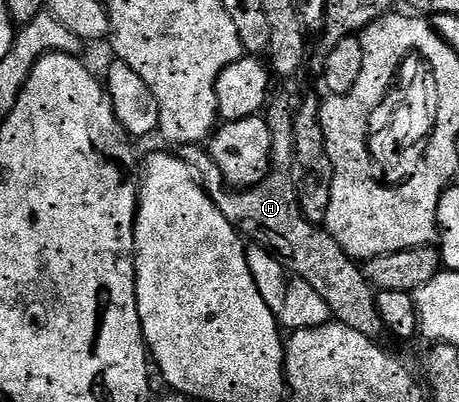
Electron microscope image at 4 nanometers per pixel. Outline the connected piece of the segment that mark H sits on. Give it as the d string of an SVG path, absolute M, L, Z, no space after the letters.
M285 96L275 97L268 103L263 117L269 125L272 137L270 148L270 172L265 180L255 186L234 188L228 185L221 170L213 161L210 151L202 145L183 146L177 156L182 159L198 178L200 185L210 195L221 214L235 229L252 243L272 251L285 265L288 273L313 286L331 309L331 317L342 326L353 328L367 338L378 339L384 333L381 312L377 312L376 291L367 281L366 273L356 259L349 257L333 240L333 236L316 223L309 221L301 212L296 186L293 184L293 132L294 109Z

